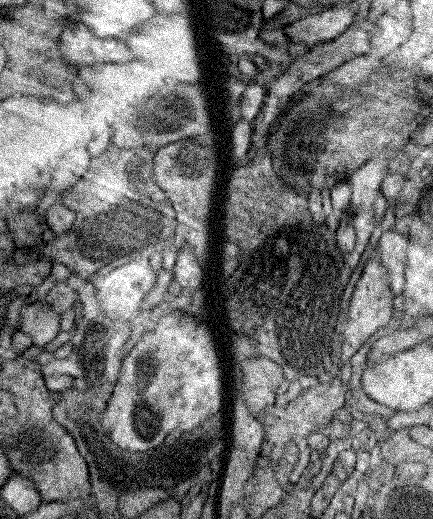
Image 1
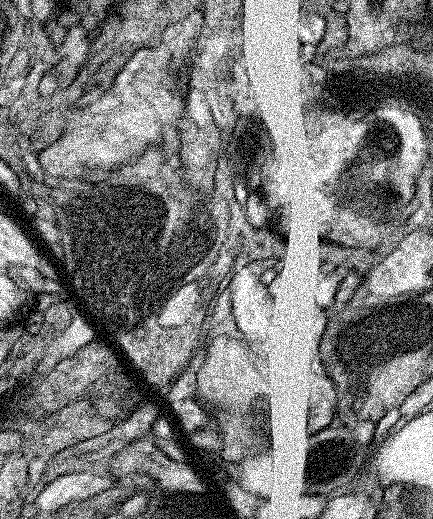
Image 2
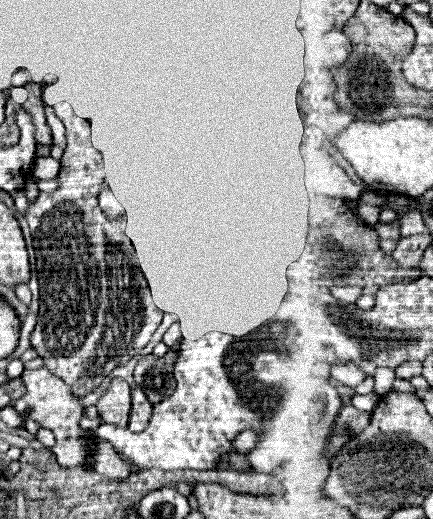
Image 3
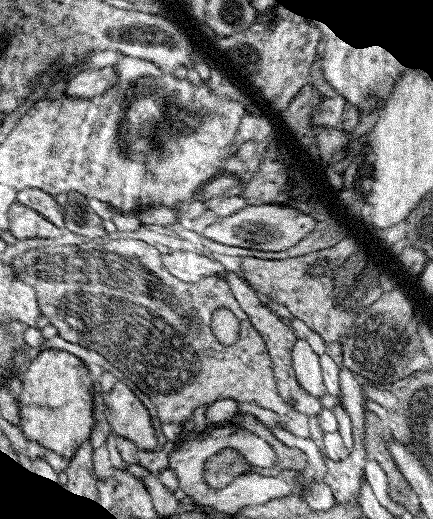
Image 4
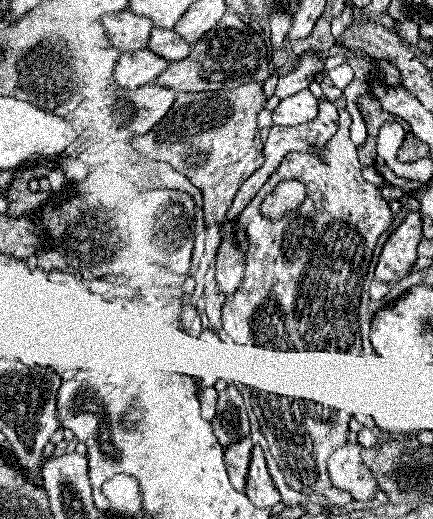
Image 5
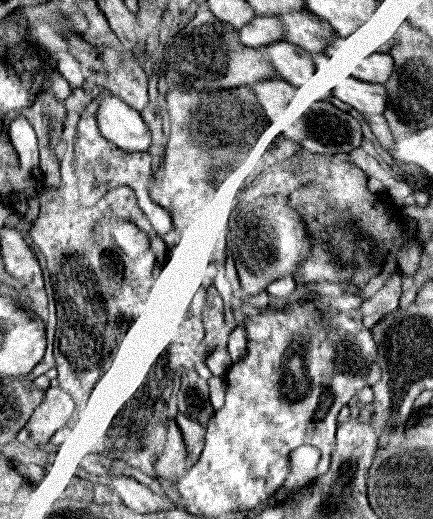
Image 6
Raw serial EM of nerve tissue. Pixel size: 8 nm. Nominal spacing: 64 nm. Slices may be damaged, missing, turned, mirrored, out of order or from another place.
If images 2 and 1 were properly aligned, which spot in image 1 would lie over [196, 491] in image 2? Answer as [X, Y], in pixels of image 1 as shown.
[234, 34]

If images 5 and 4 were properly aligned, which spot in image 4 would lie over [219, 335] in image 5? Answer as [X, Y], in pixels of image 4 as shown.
[130, 233]

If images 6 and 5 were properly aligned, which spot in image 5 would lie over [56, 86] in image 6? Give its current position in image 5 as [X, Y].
[356, 91]

